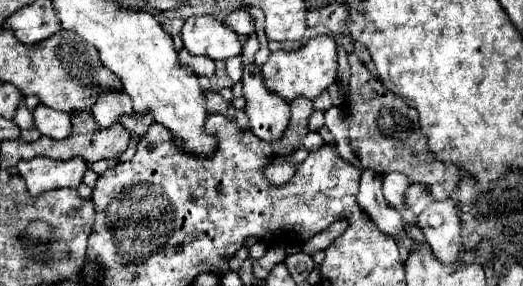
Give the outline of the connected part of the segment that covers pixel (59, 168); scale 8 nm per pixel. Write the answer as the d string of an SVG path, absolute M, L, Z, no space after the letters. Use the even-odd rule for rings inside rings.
M36 156L32 160L20 160L16 166L24 178L26 188L32 196L38 196L56 188L78 188L88 164L84 160L52 160Z

